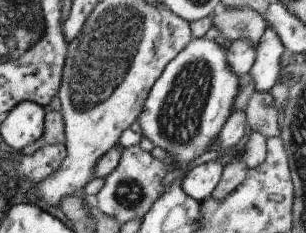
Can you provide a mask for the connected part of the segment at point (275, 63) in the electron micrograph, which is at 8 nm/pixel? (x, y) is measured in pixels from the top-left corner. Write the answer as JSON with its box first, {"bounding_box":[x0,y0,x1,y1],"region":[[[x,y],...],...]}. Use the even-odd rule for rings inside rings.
{"bounding_box":[250,27,286,93],"region":[[[266,27],[260,43],[256,49],[256,59],[250,69],[250,75],[254,79],[257,91],[270,93],[278,82],[286,77],[281,71],[280,62],[285,51],[284,45],[278,33],[272,27]]]}

